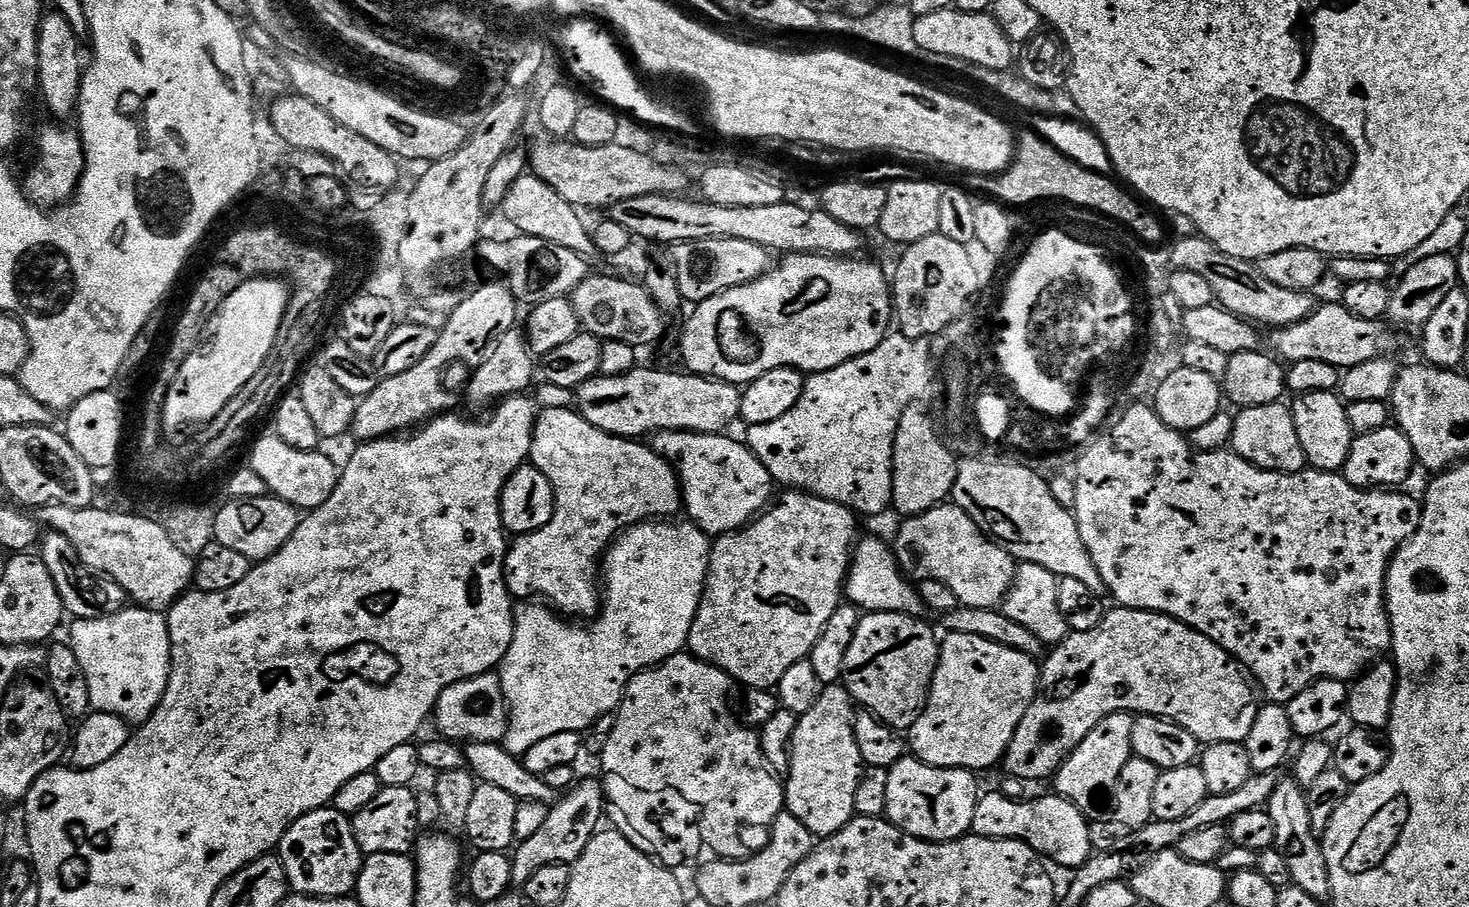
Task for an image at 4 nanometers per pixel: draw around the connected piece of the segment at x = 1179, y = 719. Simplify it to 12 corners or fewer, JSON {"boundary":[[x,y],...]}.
{"boundary":[[1116,606],[1047,653],[1004,755],[1055,777],[1110,714],[1244,744],[1247,671],[1172,616]]}

